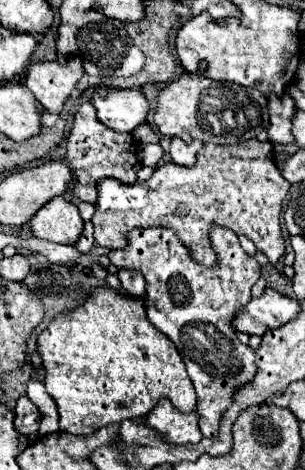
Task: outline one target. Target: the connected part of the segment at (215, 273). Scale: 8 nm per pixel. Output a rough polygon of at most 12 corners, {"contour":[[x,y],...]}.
{"contour":[[168,228],[106,256],[144,274],[148,318],[176,344],[214,438],[256,352],[232,322],[260,264],[214,228],[204,268]]}

